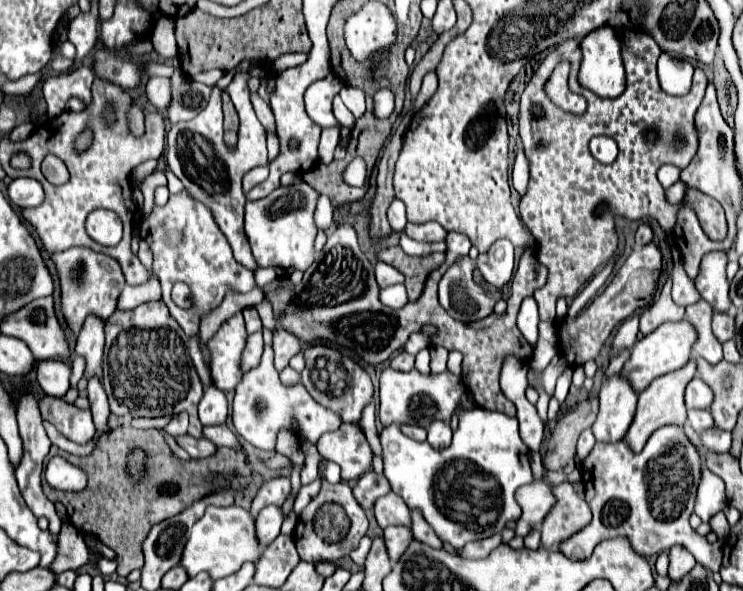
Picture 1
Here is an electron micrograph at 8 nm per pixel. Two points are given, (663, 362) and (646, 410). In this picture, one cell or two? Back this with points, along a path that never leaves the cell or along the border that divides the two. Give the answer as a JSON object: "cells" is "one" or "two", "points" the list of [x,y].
{"cells":"two","points":[[638,393],[648,388],[649,384],[659,378],[659,376],[664,376],[669,372],[683,368],[693,356]]}

